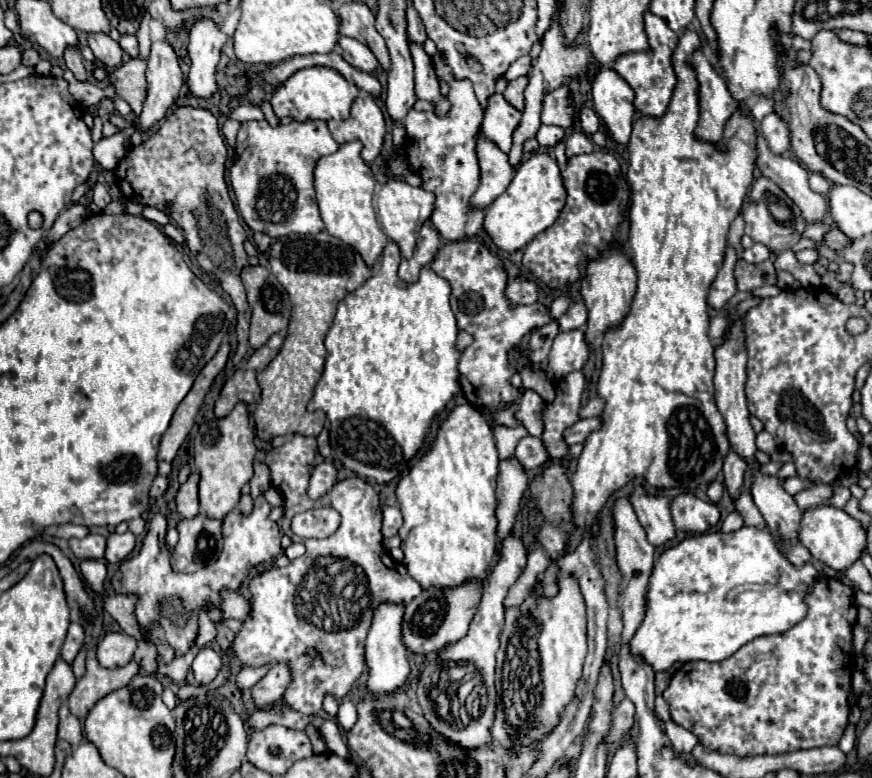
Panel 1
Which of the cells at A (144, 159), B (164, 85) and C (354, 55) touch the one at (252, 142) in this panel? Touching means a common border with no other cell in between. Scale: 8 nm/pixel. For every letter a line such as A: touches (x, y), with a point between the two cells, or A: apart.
A: touches (242, 219)
B: apart
C: apart

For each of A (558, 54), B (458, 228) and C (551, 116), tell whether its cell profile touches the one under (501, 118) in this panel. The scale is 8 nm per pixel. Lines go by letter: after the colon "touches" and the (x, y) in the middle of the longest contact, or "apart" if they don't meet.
A: touches (514, 131)
B: touches (481, 120)
C: apart

